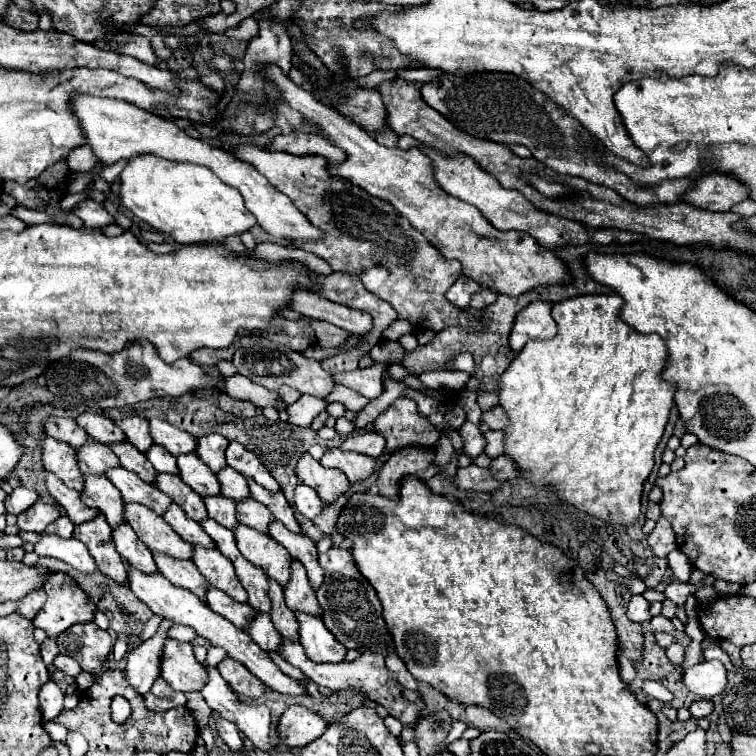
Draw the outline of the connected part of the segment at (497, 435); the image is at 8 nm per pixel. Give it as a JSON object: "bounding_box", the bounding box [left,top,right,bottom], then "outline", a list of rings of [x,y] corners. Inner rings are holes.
{"bounding_box":[485,430,505,458],"outline":[[[487,430],[485,436],[487,436],[485,454],[489,454],[491,458],[501,456],[503,450],[505,450],[505,432],[501,432],[501,430]]]}

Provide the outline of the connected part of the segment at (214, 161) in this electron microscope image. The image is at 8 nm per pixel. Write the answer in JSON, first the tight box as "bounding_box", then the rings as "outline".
{"bounding_box":[71,94,323,240],"outline":[[[77,94],[71,100],[71,110],[79,122],[79,128],[87,140],[87,144],[91,146],[95,158],[109,166],[115,164],[119,160],[127,160],[135,154],[143,154],[143,152],[151,152],[169,160],[179,160],[179,162],[193,162],[193,164],[201,164],[211,168],[219,180],[223,180],[225,184],[237,188],[243,198],[245,198],[245,206],[247,210],[257,218],[257,224],[269,232],[275,238],[299,238],[299,240],[317,240],[323,234],[293,206],[293,202],[277,192],[277,188],[273,184],[269,184],[269,180],[263,178],[263,174],[259,174],[251,164],[229,156],[229,152],[209,146],[207,142],[199,140],[199,138],[191,138],[187,136],[173,120],[157,116],[153,112],[147,112],[131,102],[125,100],[117,100],[117,98],[101,98],[101,96],[93,96],[93,94]]]}

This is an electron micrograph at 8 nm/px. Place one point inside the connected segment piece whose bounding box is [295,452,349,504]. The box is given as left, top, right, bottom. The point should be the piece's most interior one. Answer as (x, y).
(330, 483)

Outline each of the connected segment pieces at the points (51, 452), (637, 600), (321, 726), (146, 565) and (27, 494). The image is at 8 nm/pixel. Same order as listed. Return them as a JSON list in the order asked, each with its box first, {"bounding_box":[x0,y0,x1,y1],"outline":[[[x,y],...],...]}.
[{"bounding_box":[41,436,83,488],"outline":[[[43,436],[41,438],[41,460],[43,460],[43,466],[45,470],[49,472],[55,472],[55,476],[59,476],[69,488],[83,488],[79,484],[79,466],[75,464],[75,450],[67,444],[67,442],[61,442],[61,440],[55,440],[51,436]]]},{"bounding_box":[627,596,653,622],"outline":[[[633,596],[629,600],[629,606],[627,606],[627,616],[633,620],[633,622],[649,622],[653,616],[649,612],[649,602],[643,598],[643,596]]]},{"bounding_box":[279,706,327,748],"outline":[[[289,706],[279,720],[281,740],[291,748],[307,746],[311,740],[315,740],[315,736],[319,738],[327,726],[327,720],[323,720],[319,714],[311,712],[305,706]]]},{"bounding_box":[113,522,157,572],"outline":[[[121,522],[117,528],[113,528],[113,542],[127,564],[135,564],[137,568],[143,568],[143,572],[157,570],[149,548],[135,536],[133,528],[127,522]]]},{"bounding_box":[5,486,37,514],"outline":[[[19,486],[15,488],[7,498],[5,498],[5,506],[7,506],[7,512],[11,514],[21,514],[23,510],[31,508],[35,502],[37,502],[37,492],[35,490],[29,490],[25,486]]]}]

